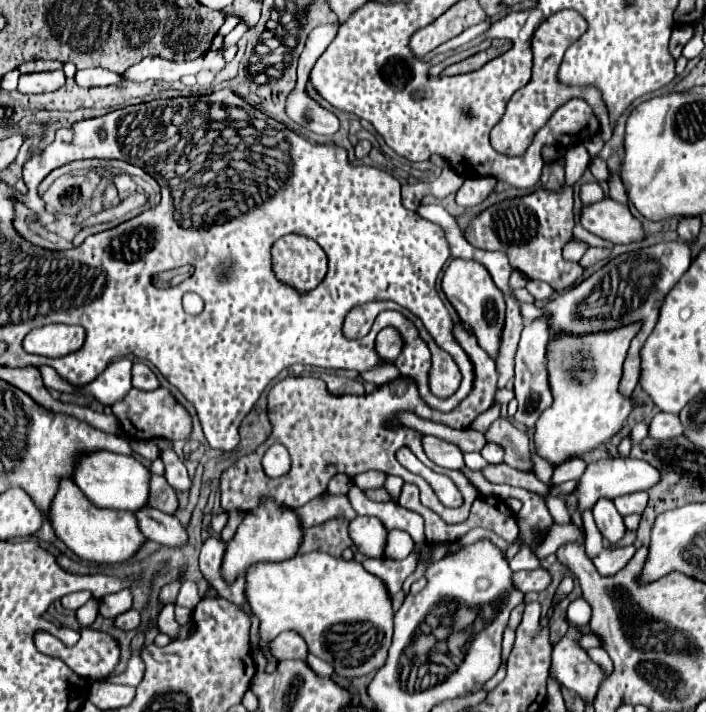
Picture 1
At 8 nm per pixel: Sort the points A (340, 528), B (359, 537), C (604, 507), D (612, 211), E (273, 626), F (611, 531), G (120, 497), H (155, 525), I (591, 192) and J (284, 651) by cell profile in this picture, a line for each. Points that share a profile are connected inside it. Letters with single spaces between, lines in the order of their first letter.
A
B
C F
D
E
G
H
I
J

